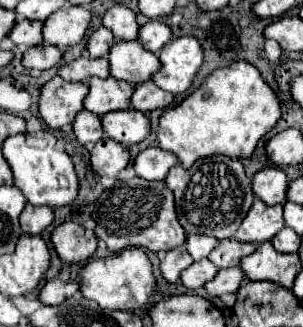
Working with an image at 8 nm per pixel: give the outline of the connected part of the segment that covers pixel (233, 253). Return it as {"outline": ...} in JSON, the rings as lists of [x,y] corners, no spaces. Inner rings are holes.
{"outline":[[[227,239],[227,241],[219,241],[219,245],[211,251],[209,261],[223,269],[223,267],[235,267],[239,265],[241,257],[245,257],[247,253],[253,253],[255,245],[253,243],[241,243],[235,239]]]}

